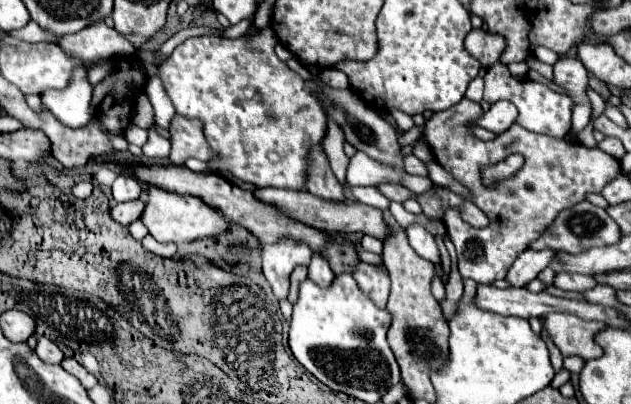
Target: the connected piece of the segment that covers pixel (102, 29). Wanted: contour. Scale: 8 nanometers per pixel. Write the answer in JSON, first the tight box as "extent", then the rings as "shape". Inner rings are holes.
{"extent":[59,21,129,65],"shape":[[[103,21],[87,25],[77,33],[63,35],[59,39],[59,45],[67,55],[79,59],[83,65],[129,53],[129,43]]]}

